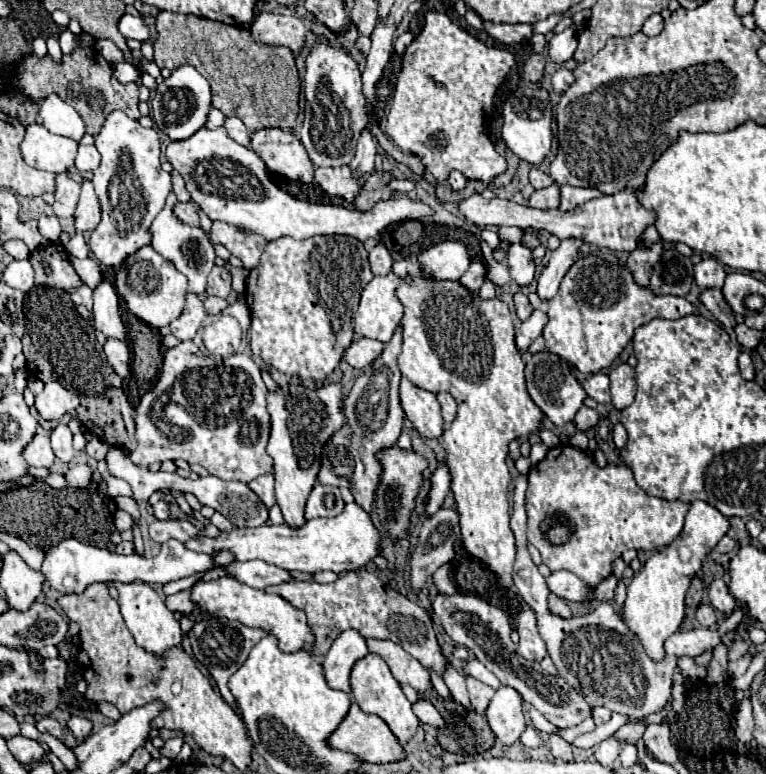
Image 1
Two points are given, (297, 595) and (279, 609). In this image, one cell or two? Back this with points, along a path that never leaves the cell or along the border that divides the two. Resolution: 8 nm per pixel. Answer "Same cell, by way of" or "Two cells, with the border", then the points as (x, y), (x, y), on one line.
Two cells, with the border (265, 589), (265, 592), (281, 596), (281, 598), (284, 598), (297, 610), (305, 613), (307, 624), (313, 635), (313, 643), (309, 651)

